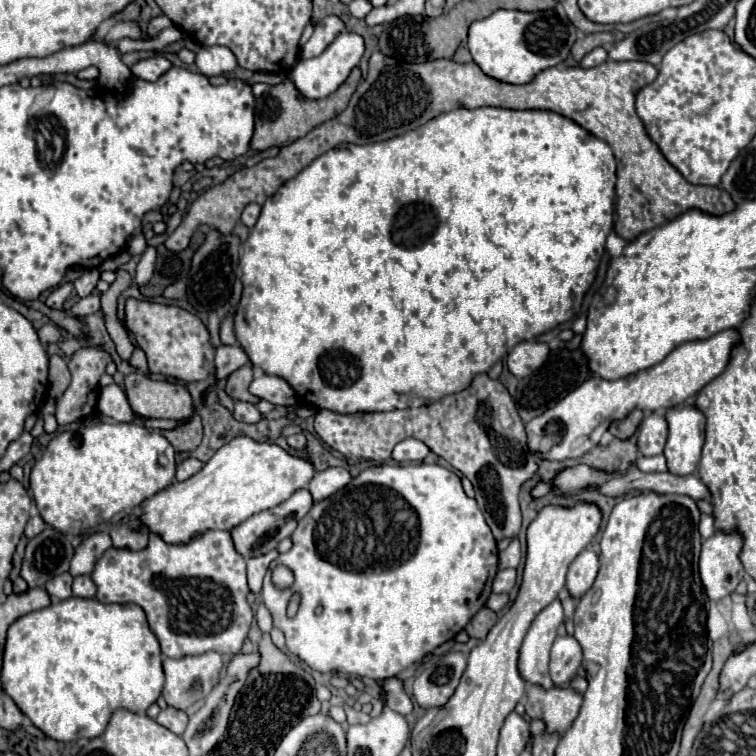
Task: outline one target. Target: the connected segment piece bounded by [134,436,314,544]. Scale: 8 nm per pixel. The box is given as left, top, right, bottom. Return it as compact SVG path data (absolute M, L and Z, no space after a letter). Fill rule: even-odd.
M242 436L218 448L204 468L188 480L174 482L148 498L134 516L140 516L140 524L166 544L188 544L192 536L202 536L208 530L232 530L250 516L278 506L304 488L312 476L314 468L310 462L290 456L276 444Z

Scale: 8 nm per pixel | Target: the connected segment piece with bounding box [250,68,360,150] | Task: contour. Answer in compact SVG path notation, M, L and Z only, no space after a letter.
M354 68L350 72L348 80L332 96L328 96L324 100L308 100L308 98L302 98L300 92L296 92L296 88L290 80L282 80L280 84L272 86L268 92L264 92L256 100L256 130L254 130L250 146L254 150L266 150L270 146L282 148L282 146L292 144L300 136L306 136L312 128L316 128L316 126L324 124L326 120L332 120L334 116L344 112L358 82L360 82L360 68Z

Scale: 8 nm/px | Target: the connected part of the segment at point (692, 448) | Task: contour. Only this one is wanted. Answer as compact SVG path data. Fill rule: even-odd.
M686 406L682 410L670 408L666 412L666 422L668 442L664 456L668 462L668 472L674 476L692 476L698 468L704 446L706 418L696 406Z

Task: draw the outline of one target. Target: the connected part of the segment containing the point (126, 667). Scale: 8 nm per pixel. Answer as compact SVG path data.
M66 598L60 602L52 602L50 606L30 612L26 616L22 616L20 620L14 620L8 628L8 636L6 636L6 646L4 646L4 660L2 660L2 686L4 692L16 702L16 706L22 710L22 714L26 714L30 718L30 722L40 728L48 738L54 740L62 740L62 742L70 742L70 740L78 740L78 738L96 738L104 732L110 716L114 710L124 708L136 714L144 714L150 704L154 704L160 696L160 690L164 686L164 674L162 674L162 654L160 654L160 644L156 640L156 636L150 632L144 610L136 604L102 604L98 600L86 600L86 598Z

